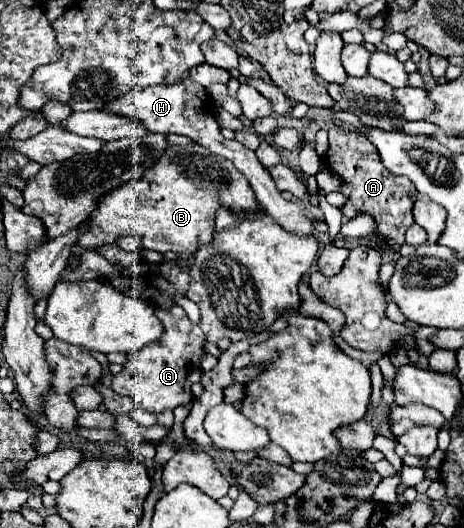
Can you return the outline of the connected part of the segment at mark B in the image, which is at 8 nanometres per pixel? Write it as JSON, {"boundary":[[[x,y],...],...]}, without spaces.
{"boundary":[[[198,144],[168,146],[166,154],[146,170],[146,178],[138,178],[138,182],[130,180],[102,194],[76,246],[96,250],[114,244],[122,236],[134,236],[146,250],[192,254],[212,240],[214,214],[220,206],[228,206],[234,212],[254,212],[258,202],[246,176],[238,172],[230,160],[214,156]]]}

